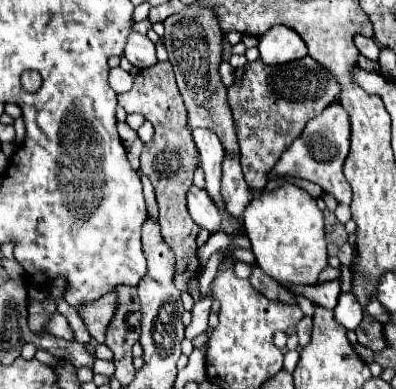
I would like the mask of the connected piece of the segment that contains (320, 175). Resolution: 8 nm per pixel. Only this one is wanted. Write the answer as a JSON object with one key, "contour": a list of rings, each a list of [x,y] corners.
{"contour":[[[333,101],[329,107],[323,109],[321,115],[313,117],[299,139],[293,141],[293,145],[281,155],[277,165],[273,167],[273,173],[277,175],[293,175],[307,179],[311,183],[317,183],[325,193],[335,195],[339,203],[349,205],[351,203],[351,187],[343,175],[343,161],[349,153],[351,143],[351,121],[347,111],[341,107],[339,101]]]}

